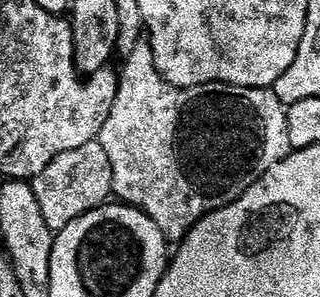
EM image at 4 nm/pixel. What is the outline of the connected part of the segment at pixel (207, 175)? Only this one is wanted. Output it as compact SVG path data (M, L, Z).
M142 37L137 41L136 48L125 57L123 62L125 62L123 71L121 70L119 75L119 92L109 115L109 121L105 121L97 141L103 146L105 153L109 153L109 165L113 169L114 194L126 206L136 207L137 210L145 212L155 222L157 229L161 229L168 244L182 243L184 237L194 229L196 223L202 221L209 213L227 207L233 201L240 199L261 176L269 173L269 169L273 169L273 165L277 165L286 155L291 154L293 148L289 141L287 108L275 96L274 90L266 87L234 87L228 83L206 83L200 87L175 87L172 83L166 83L159 70L156 69L151 41L147 37Z

